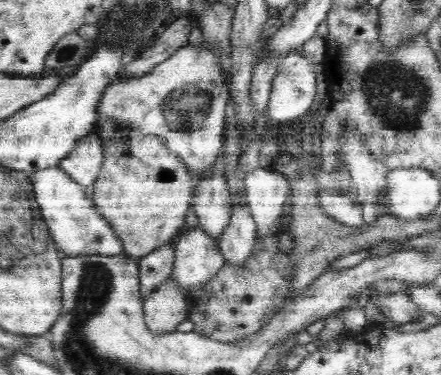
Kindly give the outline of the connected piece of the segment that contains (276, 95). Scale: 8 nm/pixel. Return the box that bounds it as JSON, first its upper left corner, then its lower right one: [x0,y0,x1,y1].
[268,50,316,124]

